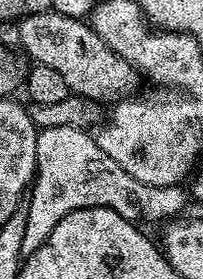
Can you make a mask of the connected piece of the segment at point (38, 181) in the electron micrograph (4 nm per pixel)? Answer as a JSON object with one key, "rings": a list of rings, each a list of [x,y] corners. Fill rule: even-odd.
{"rings":[[[43,127],[37,133],[37,173],[33,176],[27,201],[45,203],[45,211],[37,207],[37,215],[33,215],[33,211],[25,207],[24,212],[27,219],[33,219],[37,235],[45,231],[45,236],[51,237],[49,227],[55,229],[55,225],[59,225],[67,213],[88,207],[115,209],[119,217],[142,224],[157,223],[160,219],[169,221],[184,212],[181,210],[185,207],[185,195],[187,199],[186,188],[181,185],[160,187],[135,181],[131,173],[119,169],[119,165],[115,165],[115,161],[111,161],[111,157],[99,149],[96,138],[88,130],[80,127]],[[69,191],[73,191],[73,199],[69,199]],[[61,203],[65,203],[65,211],[57,211]]]}

